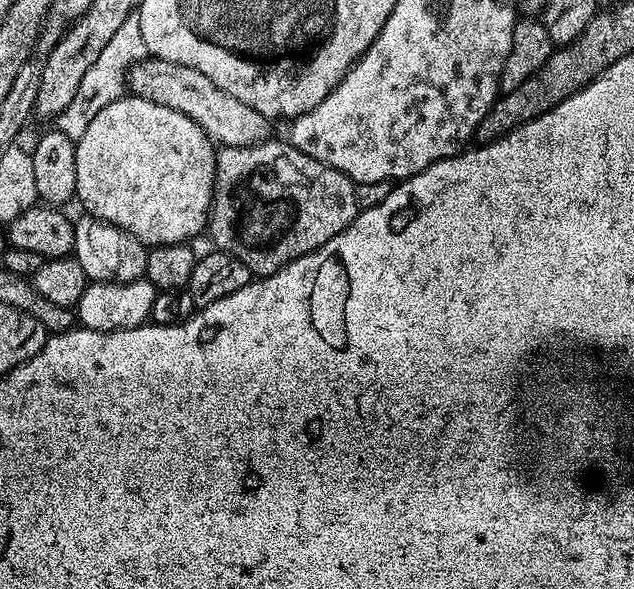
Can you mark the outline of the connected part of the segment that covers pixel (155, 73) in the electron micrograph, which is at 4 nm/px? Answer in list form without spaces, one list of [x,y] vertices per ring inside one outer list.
[[[147,57],[129,72],[128,91],[129,94],[139,95],[141,99],[147,99],[156,105],[176,109],[184,113],[184,117],[192,117],[192,121],[204,129],[210,140],[223,147],[264,143],[272,135],[271,120],[256,113],[256,109],[244,105],[244,101],[236,101],[236,97],[224,93],[220,85],[212,85],[204,73],[188,69],[188,65],[176,65],[172,61]]]

